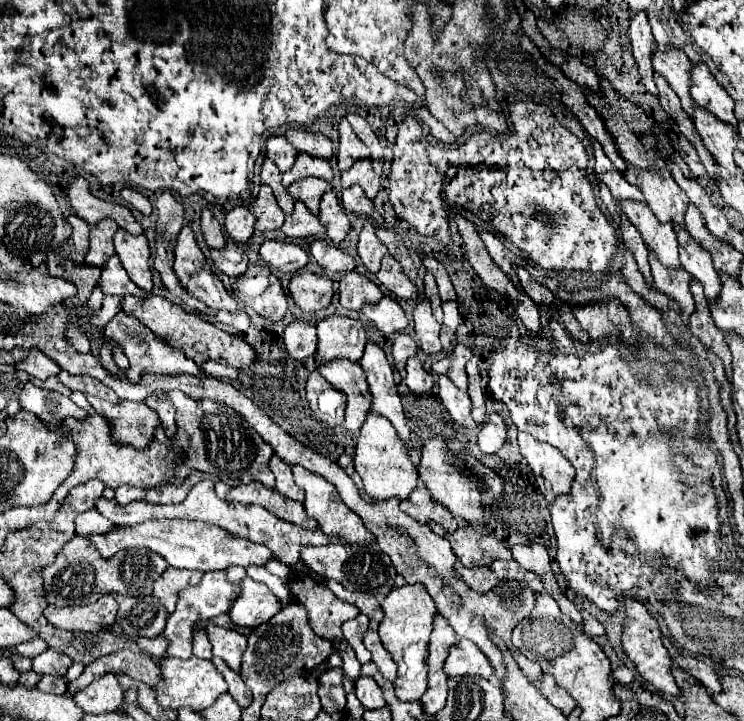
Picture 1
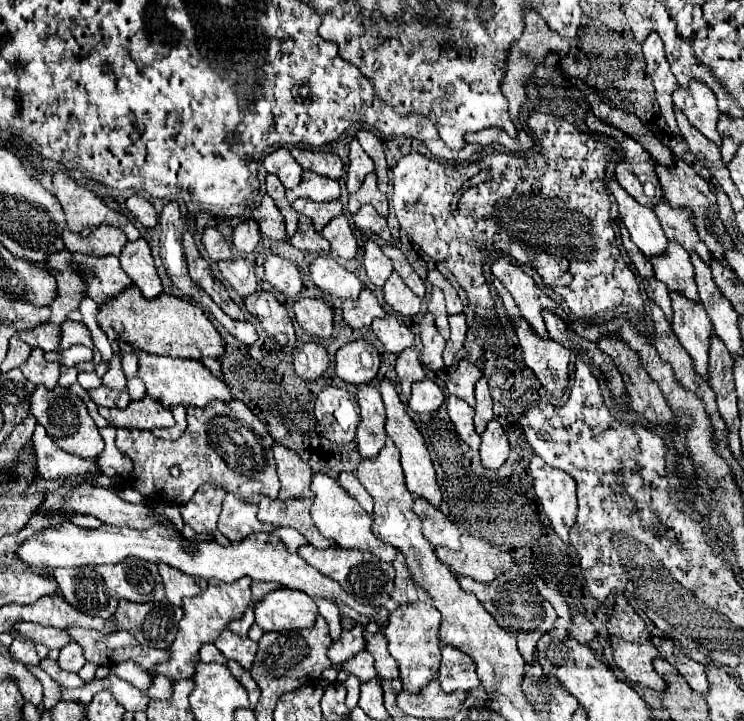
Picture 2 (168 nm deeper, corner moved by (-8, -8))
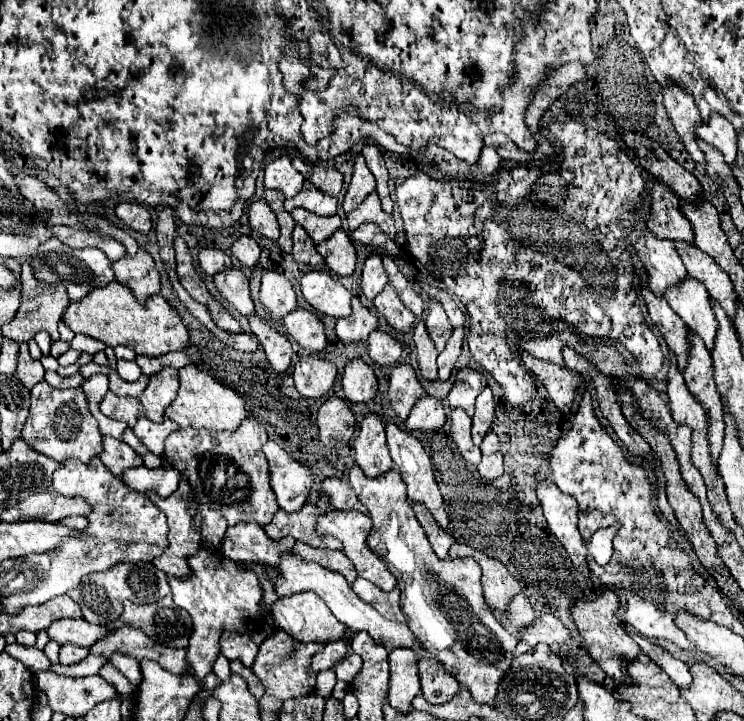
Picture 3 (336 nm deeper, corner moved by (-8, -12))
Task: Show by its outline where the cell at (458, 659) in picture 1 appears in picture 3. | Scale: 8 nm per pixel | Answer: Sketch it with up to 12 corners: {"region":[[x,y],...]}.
{"region":[[420,660],[422,694],[430,704],[446,704],[460,682],[444,664]]}

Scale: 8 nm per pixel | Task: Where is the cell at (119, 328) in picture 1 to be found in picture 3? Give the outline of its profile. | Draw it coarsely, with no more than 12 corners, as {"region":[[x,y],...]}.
{"region":[[194,364],[166,408],[178,426],[236,430],[244,400]]}

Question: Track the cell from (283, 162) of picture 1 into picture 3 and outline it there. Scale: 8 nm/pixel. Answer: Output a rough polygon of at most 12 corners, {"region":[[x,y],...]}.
{"region":[[290,156],[266,164],[266,188],[278,188],[286,198],[300,192],[304,176]]}

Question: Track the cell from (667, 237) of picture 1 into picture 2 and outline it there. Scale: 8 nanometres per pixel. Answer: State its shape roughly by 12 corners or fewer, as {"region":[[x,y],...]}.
{"region":[[670,244],[652,266],[668,290],[700,302],[690,254]]}

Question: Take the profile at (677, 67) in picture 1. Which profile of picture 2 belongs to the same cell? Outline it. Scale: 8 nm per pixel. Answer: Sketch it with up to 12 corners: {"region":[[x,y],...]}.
{"region":[[692,80],[674,92],[690,124],[718,146],[720,110],[714,92]]}

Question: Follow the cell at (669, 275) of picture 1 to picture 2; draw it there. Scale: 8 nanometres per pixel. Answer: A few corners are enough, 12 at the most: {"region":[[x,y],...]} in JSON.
{"region":[[670,292],[672,330],[708,380],[712,322],[700,302]]}

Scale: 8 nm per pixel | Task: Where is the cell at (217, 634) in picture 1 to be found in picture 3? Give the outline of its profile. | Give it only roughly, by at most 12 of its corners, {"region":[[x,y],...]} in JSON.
{"region":[[224,632],[220,654],[250,668],[258,646],[250,634]]}

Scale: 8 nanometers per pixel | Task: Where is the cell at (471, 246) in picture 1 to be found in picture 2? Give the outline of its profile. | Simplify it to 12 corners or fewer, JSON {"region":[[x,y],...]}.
{"region":[[492,276],[526,366],[550,396],[568,386],[570,350],[540,340],[510,292]]}

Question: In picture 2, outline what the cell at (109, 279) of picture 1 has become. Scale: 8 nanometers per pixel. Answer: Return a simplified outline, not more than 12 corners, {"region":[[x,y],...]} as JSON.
{"region":[[112,254],[70,256],[96,304],[132,286]]}

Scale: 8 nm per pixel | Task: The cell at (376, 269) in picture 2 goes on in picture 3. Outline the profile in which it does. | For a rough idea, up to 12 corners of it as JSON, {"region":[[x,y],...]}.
{"region":[[372,252],[362,268],[362,292],[368,300],[388,282],[382,256]]}

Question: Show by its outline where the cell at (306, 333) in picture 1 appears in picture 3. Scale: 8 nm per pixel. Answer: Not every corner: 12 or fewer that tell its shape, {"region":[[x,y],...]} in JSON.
{"region":[[316,356],[294,364],[294,384],[304,398],[324,396],[336,366]]}

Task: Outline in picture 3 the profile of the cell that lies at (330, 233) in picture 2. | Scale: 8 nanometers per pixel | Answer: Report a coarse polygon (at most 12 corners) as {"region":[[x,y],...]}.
{"region":[[338,228],[316,250],[328,268],[348,276],[356,266],[350,236]]}

